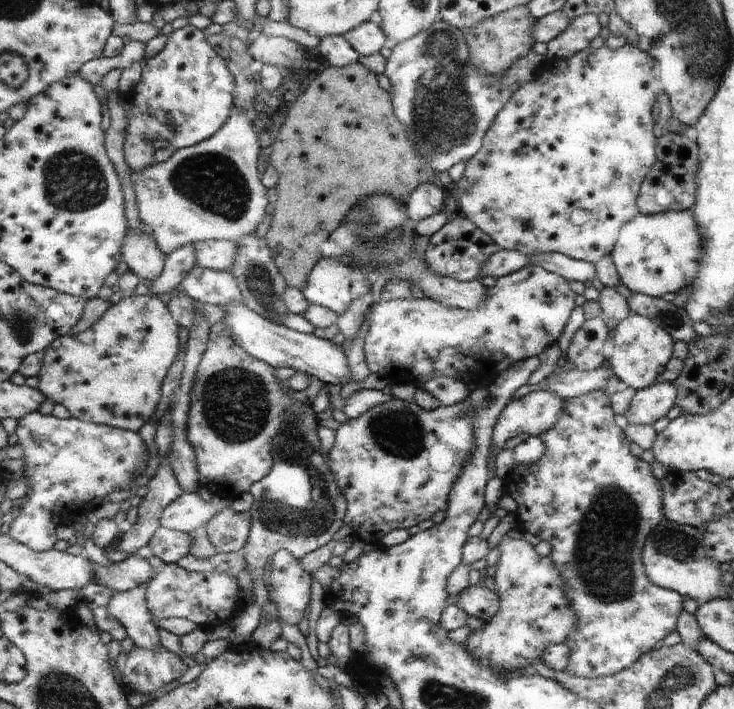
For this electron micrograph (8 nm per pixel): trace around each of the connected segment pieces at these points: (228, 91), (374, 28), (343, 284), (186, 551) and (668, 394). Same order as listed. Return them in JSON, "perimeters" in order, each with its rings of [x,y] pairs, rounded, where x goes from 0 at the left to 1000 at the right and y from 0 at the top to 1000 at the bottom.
{"perimeters":[[[[259,34],[237,42],[222,71],[200,82],[192,116],[166,133],[177,144],[168,203],[176,237],[199,238],[208,228],[211,197],[228,197],[241,212],[259,207],[296,189],[317,162],[323,116],[281,52]]],[[[511,28],[496,31],[478,42],[469,52],[492,79],[505,79],[519,73],[522,65],[530,65],[529,54]]],[[[437,362],[424,381],[424,386],[420,386],[411,410],[422,427],[444,432],[463,444],[471,441],[482,425],[478,412],[481,395],[480,381],[462,362]]],[[[217,743],[202,770],[207,781],[215,784],[222,794],[243,794],[247,787],[259,781],[262,759],[257,752]]],[[[898,540],[864,551],[864,561],[849,585],[857,599],[887,602],[918,573],[921,553],[914,540]]]]}

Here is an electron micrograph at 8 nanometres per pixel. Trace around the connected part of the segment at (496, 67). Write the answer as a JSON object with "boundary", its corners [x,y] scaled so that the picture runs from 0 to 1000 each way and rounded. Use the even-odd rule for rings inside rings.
{"boundary":[[[711,8],[665,25],[644,42],[632,45],[636,63],[640,65],[643,89],[668,106],[684,109],[706,82],[723,73],[723,65],[729,61],[725,45],[732,30],[722,23],[718,8]]]}

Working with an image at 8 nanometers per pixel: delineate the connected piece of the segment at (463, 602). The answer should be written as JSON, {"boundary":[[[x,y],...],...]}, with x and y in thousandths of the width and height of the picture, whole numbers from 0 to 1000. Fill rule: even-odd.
{"boundary":[[[657,819],[650,825],[638,825],[624,838],[621,849],[638,867],[665,876],[681,862],[678,838],[658,827]]]}

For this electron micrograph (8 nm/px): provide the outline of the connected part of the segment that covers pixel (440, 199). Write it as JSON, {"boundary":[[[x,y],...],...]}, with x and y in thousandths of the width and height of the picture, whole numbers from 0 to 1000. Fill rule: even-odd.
{"boundary":[[[590,255],[572,260],[559,276],[554,288],[556,300],[563,313],[576,310],[602,299],[609,282],[609,268],[605,262],[595,262]]]}

